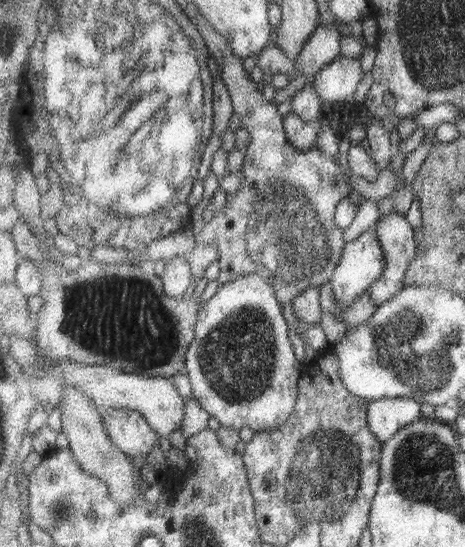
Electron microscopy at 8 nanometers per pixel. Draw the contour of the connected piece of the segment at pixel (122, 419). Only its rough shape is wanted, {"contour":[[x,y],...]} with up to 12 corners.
{"contour":[[137,410],[104,414],[110,439],[143,459],[160,433]]}

